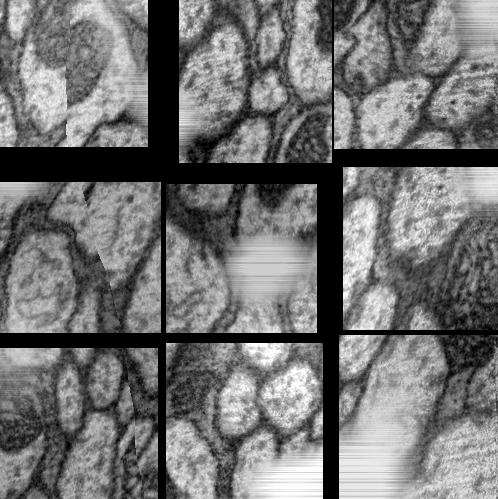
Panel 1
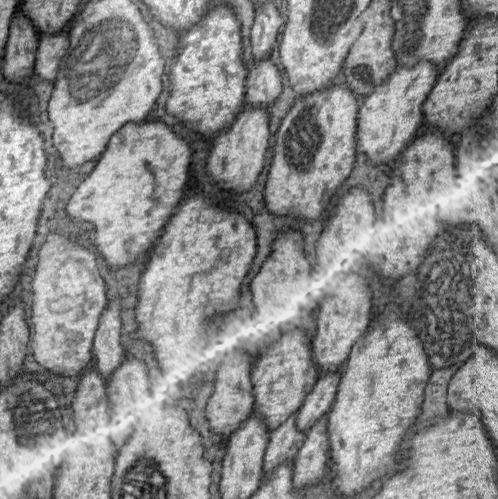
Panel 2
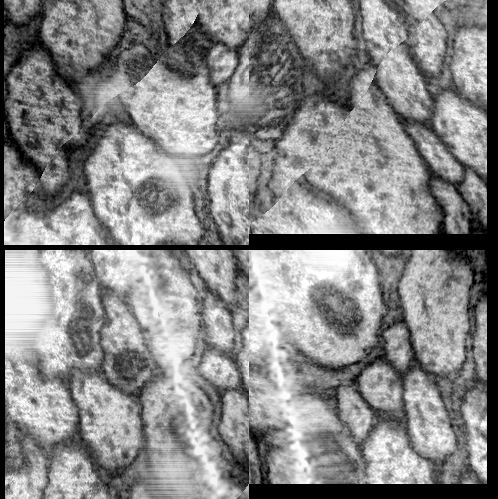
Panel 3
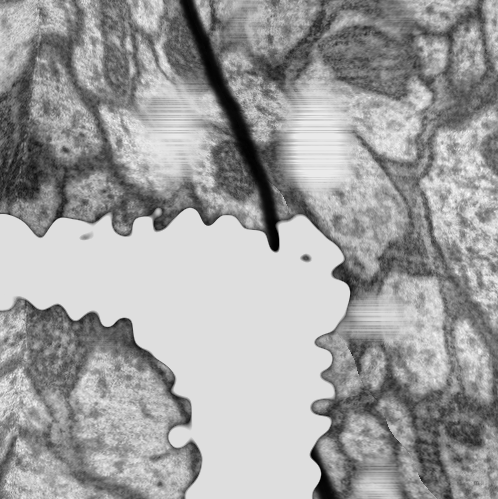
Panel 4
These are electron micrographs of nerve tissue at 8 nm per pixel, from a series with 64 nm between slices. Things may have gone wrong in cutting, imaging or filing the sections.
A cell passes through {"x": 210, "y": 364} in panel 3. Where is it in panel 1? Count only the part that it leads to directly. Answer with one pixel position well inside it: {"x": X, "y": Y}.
{"x": 266, "y": 94}

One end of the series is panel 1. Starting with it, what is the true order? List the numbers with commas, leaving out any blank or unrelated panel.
1, 2, 4, 3

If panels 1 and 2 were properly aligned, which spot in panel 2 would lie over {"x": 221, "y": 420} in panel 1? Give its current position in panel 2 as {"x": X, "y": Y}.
{"x": 214, "y": 408}

